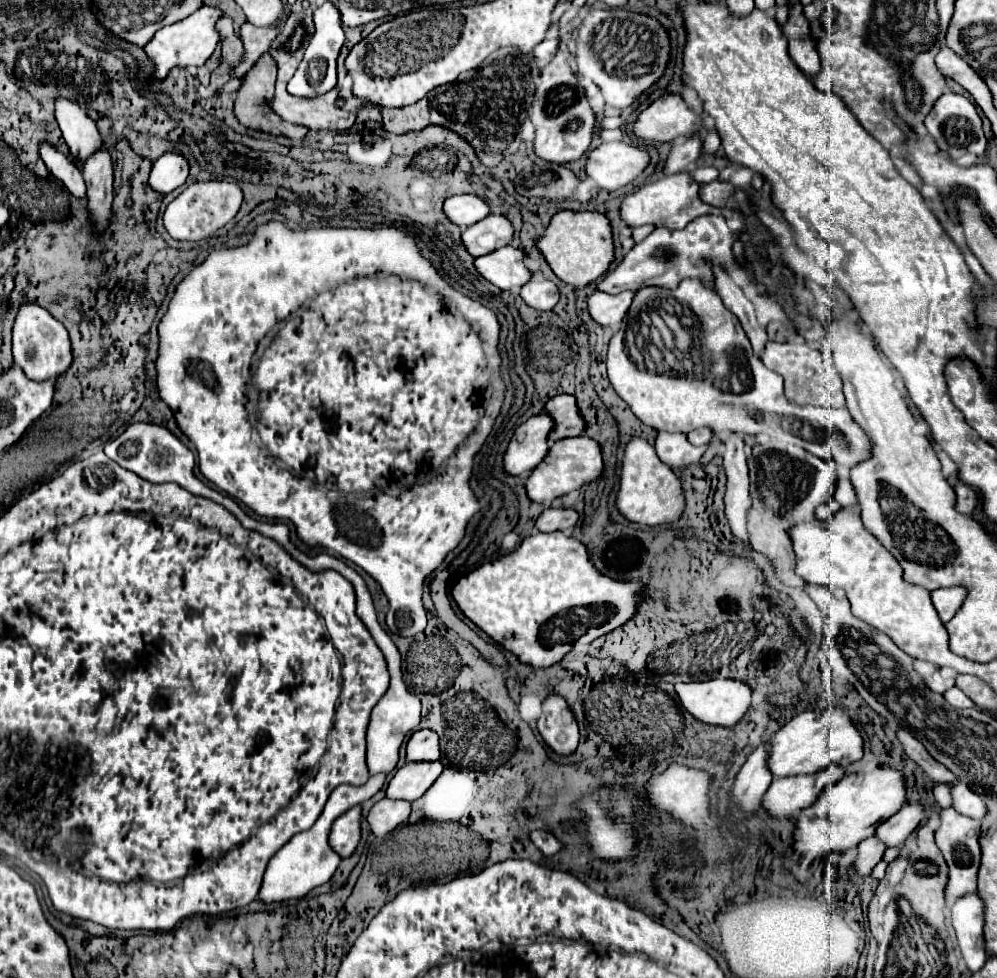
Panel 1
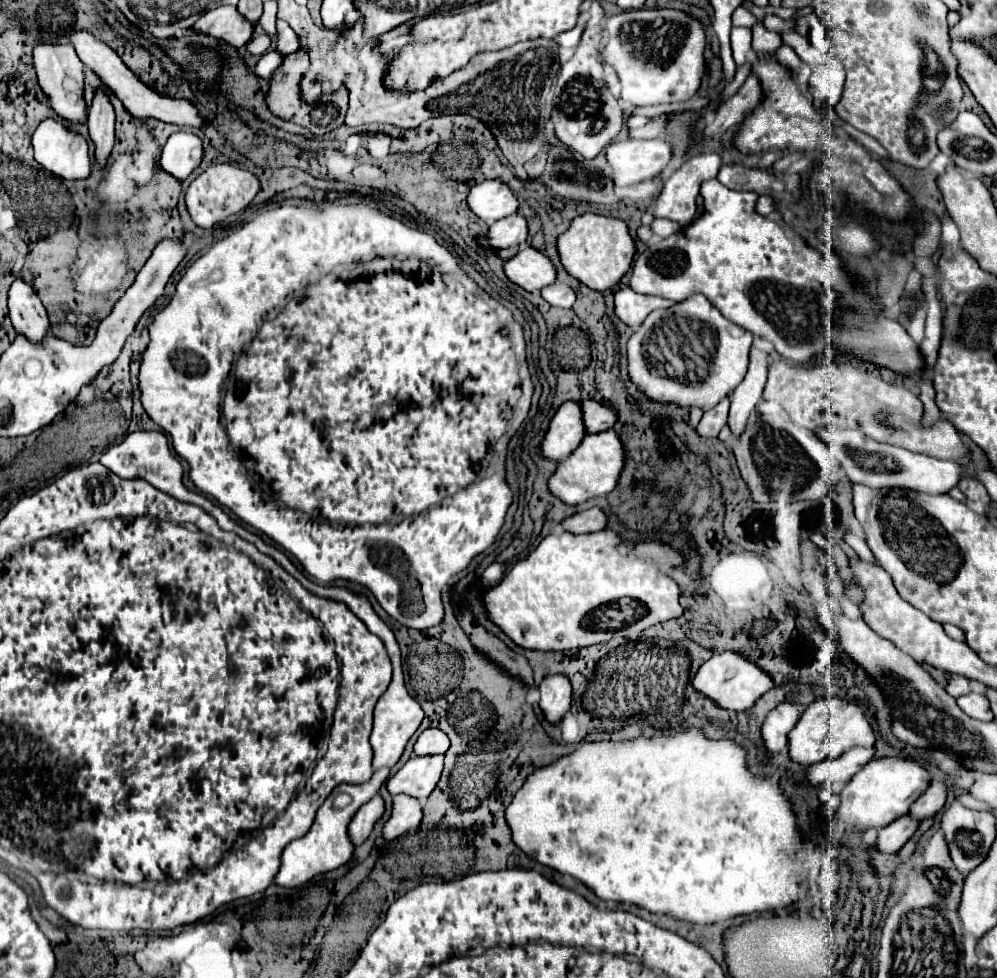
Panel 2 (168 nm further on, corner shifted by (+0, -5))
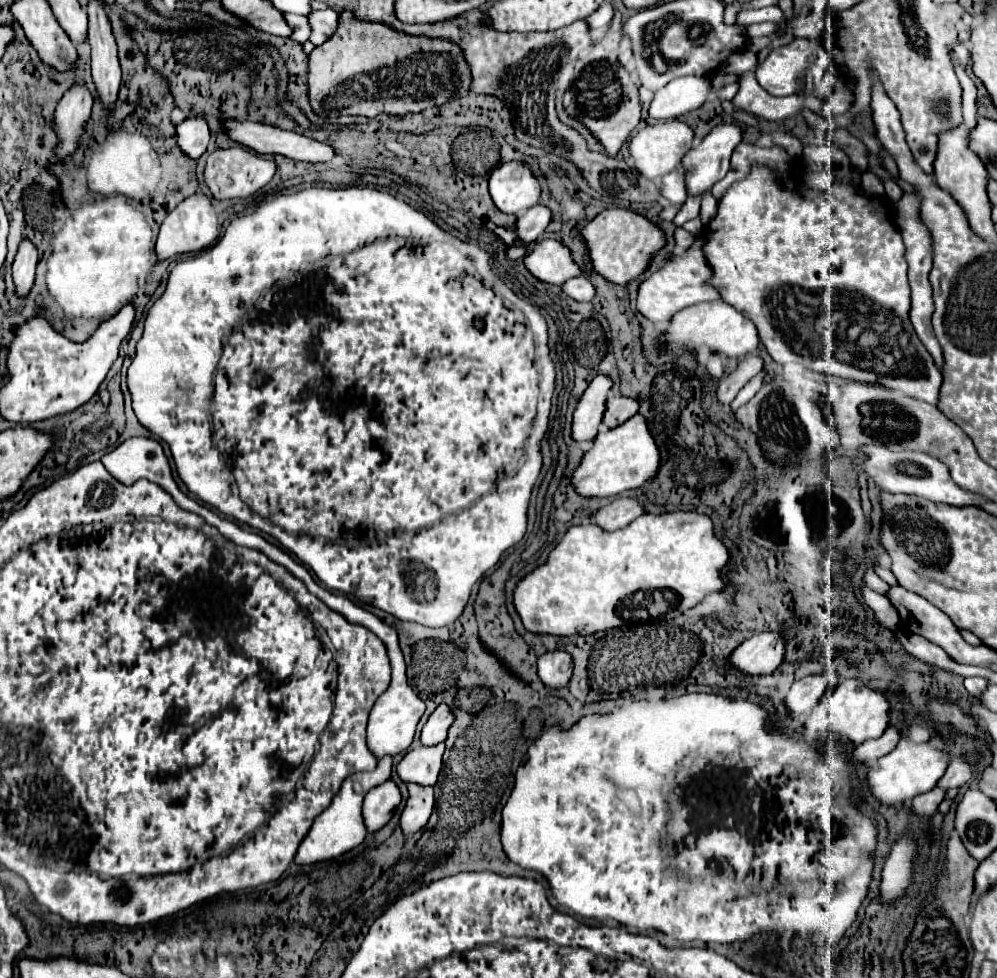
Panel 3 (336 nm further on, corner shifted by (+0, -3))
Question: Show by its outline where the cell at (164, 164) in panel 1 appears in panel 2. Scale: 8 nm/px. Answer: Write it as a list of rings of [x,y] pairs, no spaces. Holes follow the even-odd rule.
[[[176,132],[168,138],[162,148],[160,166],[164,172],[184,182],[192,170],[200,166],[202,160],[202,140],[188,132]]]

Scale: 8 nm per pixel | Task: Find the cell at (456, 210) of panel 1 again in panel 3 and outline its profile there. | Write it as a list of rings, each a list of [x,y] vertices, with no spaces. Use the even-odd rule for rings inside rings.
[[[502,162],[490,176],[490,196],[498,210],[514,216],[526,214],[540,202],[540,182],[524,162]]]

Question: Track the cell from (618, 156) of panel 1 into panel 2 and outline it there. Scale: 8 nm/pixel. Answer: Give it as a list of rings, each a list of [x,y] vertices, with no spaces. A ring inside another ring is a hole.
[[[624,140],[606,148],[606,160],[612,168],[614,186],[632,186],[658,176],[672,158],[666,140]]]

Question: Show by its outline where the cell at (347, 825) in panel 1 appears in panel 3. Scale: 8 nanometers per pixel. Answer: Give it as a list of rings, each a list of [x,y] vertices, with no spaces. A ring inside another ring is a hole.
[[[388,780],[374,790],[370,790],[364,798],[364,822],[370,832],[380,830],[390,818],[394,816],[394,810],[402,802],[400,788],[394,780]]]

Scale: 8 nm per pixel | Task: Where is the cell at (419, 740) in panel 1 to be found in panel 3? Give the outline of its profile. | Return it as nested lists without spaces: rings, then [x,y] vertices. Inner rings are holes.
[[[440,704],[428,718],[428,722],[422,728],[422,744],[434,746],[446,740],[446,732],[454,722],[454,714],[446,704]]]

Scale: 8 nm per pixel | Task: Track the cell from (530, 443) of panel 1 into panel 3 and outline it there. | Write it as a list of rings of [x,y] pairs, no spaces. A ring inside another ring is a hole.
[[[606,374],[594,376],[590,386],[586,388],[574,412],[572,436],[576,442],[586,442],[596,438],[602,424],[602,414],[606,412],[606,398],[610,388],[612,388],[612,378]]]

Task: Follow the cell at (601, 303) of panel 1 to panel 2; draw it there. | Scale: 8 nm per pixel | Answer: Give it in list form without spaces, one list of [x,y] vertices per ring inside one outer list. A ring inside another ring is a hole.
[[[620,288],[618,292],[614,292],[614,314],[632,330],[636,330],[652,310],[670,308],[672,304],[672,300],[664,300],[658,296],[642,296],[630,288]]]

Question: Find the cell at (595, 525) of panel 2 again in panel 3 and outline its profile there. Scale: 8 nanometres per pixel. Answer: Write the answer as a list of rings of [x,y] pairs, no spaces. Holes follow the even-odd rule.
[[[618,498],[606,504],[604,508],[600,508],[592,516],[592,522],[604,530],[618,530],[628,526],[634,518],[642,514],[646,514],[646,510],[638,498]]]

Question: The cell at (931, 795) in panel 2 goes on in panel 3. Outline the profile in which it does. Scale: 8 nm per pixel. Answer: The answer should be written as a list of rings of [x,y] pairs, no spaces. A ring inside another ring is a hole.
[[[962,754],[962,756],[956,756],[956,758],[950,760],[950,766],[948,766],[946,774],[940,778],[938,786],[942,786],[944,790],[960,788],[960,786],[966,784],[970,778],[972,778],[972,766],[970,766],[970,762],[968,762],[968,756]]]

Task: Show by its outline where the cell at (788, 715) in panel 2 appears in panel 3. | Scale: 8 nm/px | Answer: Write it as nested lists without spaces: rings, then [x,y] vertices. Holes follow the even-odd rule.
[[[828,668],[822,674],[812,674],[794,682],[786,696],[786,706],[790,708],[792,716],[798,716],[802,712],[808,714],[814,706],[818,706],[826,690],[838,684],[838,674],[836,674],[836,680],[834,680],[834,674],[836,674],[834,668]]]

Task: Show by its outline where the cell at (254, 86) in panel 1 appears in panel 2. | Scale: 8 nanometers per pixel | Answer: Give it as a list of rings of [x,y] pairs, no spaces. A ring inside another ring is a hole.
[[[306,50],[286,54],[282,64],[270,76],[266,106],[274,116],[282,120],[290,120],[312,132],[312,126],[316,124],[312,120],[314,106],[300,102],[300,96],[298,96],[298,82],[306,68],[308,68]]]

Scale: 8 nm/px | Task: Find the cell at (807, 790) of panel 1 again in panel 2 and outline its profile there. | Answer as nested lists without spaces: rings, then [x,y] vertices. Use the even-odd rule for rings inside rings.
[[[852,748],[844,756],[812,764],[806,770],[810,786],[822,786],[826,782],[848,782],[866,762],[874,756],[874,748]]]

